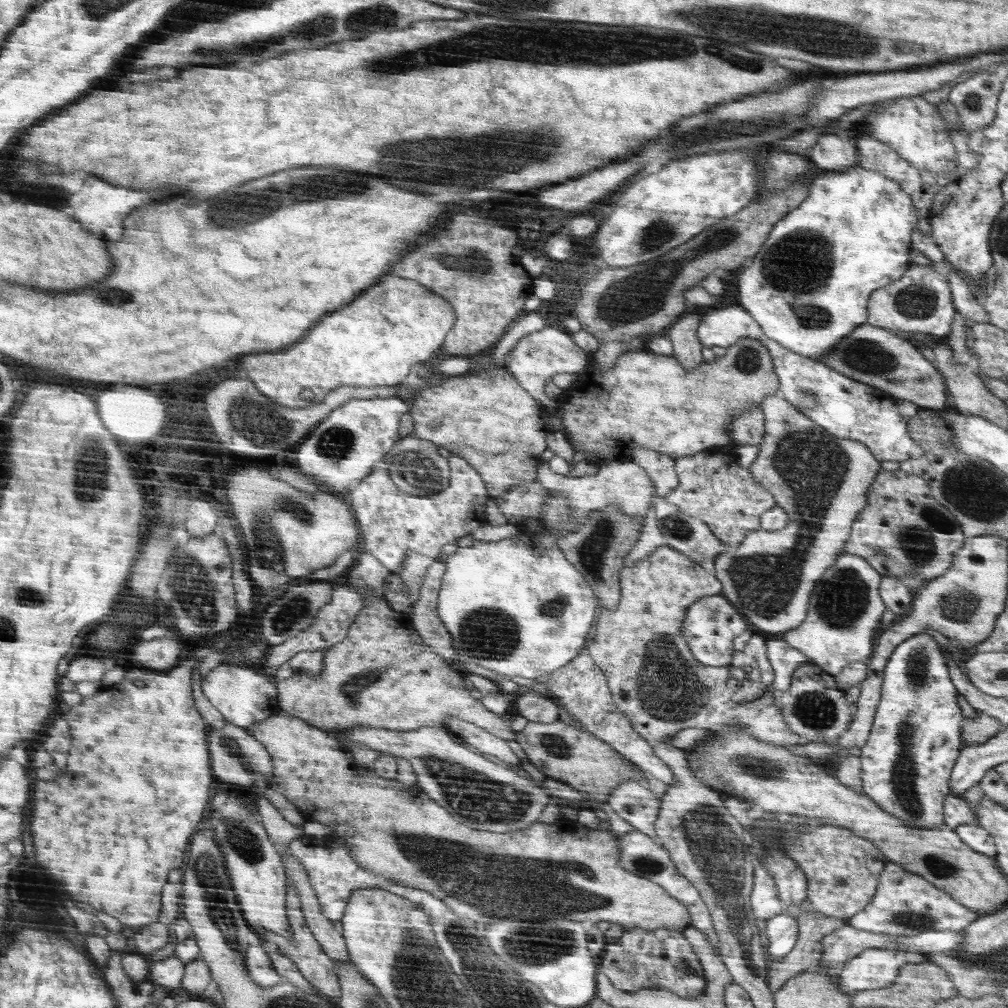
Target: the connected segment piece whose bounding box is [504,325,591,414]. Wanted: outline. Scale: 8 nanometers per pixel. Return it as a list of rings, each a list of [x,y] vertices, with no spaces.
[[[546,325],[542,330],[524,335],[511,349],[506,358],[505,368],[517,378],[522,388],[534,397],[538,397],[542,408],[547,409],[548,414],[555,412],[554,408],[559,402],[550,400],[544,388],[556,374],[579,373],[590,362],[591,355],[578,347],[571,338],[571,334]]]

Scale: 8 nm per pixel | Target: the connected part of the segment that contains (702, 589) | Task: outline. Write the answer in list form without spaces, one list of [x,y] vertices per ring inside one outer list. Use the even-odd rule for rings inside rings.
[[[665,545],[658,546],[647,558],[638,560],[633,566],[622,567],[621,586],[621,602],[614,611],[601,610],[594,638],[585,646],[584,651],[602,670],[616,708],[628,717],[638,734],[653,744],[669,743],[684,728],[726,732],[744,730],[758,740],[782,746],[810,742],[810,739],[790,728],[781,709],[773,704],[774,696],[766,683],[759,684],[748,679],[738,689],[732,689],[728,687],[731,665],[711,667],[702,664],[690,651],[688,641],[682,636],[686,612],[704,596],[721,594],[724,585],[717,577],[710,575],[678,549]]]

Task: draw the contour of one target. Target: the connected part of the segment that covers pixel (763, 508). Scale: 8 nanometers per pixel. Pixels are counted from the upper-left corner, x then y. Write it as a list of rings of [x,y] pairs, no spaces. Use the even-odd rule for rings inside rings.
[[[715,447],[698,455],[678,458],[675,470],[678,486],[670,490],[664,500],[702,520],[712,534],[729,547],[740,546],[746,536],[761,531],[761,515],[777,506],[773,493],[758,484],[749,468],[742,469],[737,464],[736,453],[726,448]]]

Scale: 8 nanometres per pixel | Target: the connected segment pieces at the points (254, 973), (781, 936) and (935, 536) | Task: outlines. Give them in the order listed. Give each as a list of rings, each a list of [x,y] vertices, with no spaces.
[[[262,939],[251,945],[247,951],[246,968],[249,969],[250,980],[262,988],[272,988],[280,983],[280,976],[273,964],[272,958],[265,952]]]
[[[785,913],[766,921],[766,934],[770,947],[766,954],[769,960],[776,962],[784,955],[789,955],[797,945],[800,935],[800,922]]]
[[[881,470],[869,487],[867,506],[857,515],[852,528],[853,533],[845,544],[845,552],[865,557],[881,573],[882,578],[890,576],[902,580],[902,584],[906,584],[906,588],[913,594],[918,593],[930,580],[944,575],[952,566],[954,555],[965,547],[967,540],[957,517],[934,498],[929,484],[922,478],[902,470]]]

